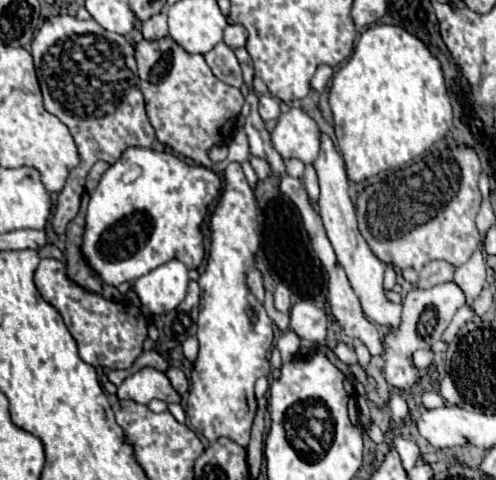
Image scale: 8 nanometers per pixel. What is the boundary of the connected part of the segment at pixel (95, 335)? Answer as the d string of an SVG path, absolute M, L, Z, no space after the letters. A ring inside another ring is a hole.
M42 258L38 264L38 270L34 274L36 286L40 290L40 294L62 314L70 334L74 336L74 340L78 342L78 350L80 350L80 358L90 364L90 366L104 366L110 370L128 370L134 360L142 354L142 342L146 340L146 328L148 328L148 316L142 316L142 310L136 308L130 302L116 302L116 300L106 300L100 294L88 292L82 286L78 286L76 282L72 282L66 274L66 264L54 258Z

